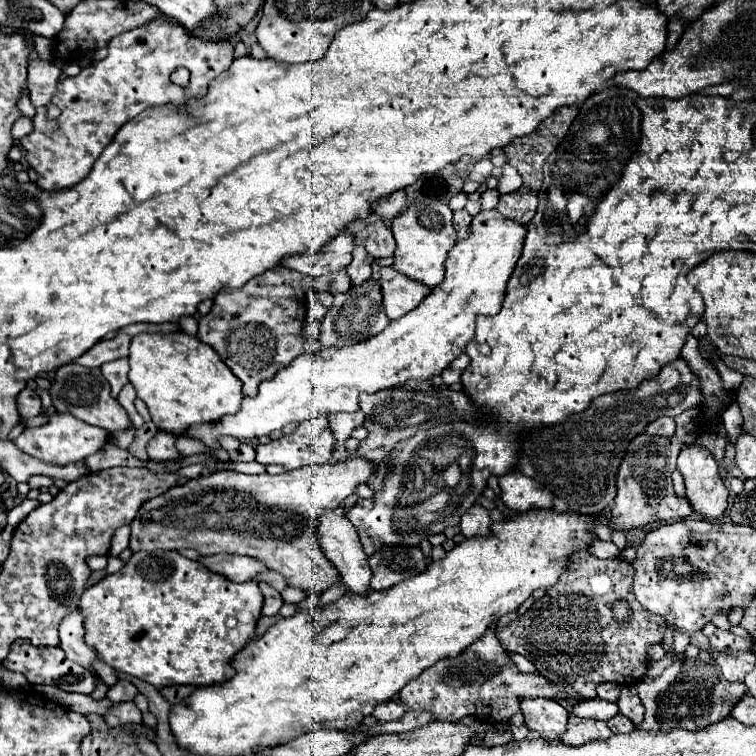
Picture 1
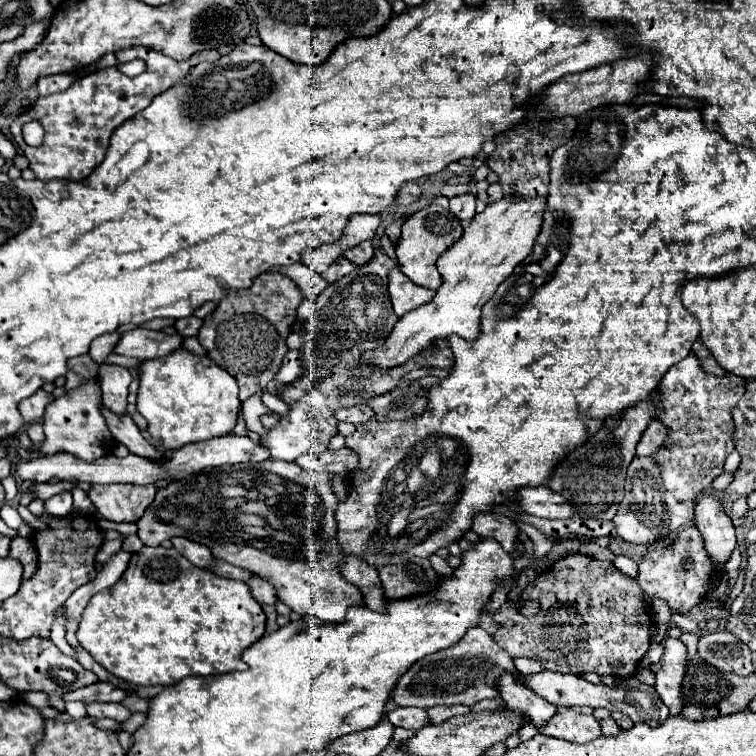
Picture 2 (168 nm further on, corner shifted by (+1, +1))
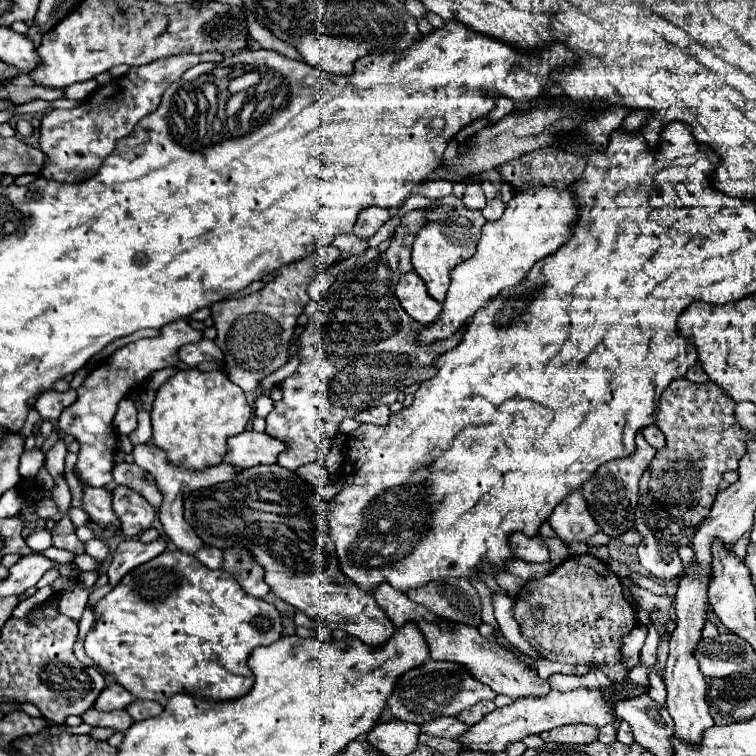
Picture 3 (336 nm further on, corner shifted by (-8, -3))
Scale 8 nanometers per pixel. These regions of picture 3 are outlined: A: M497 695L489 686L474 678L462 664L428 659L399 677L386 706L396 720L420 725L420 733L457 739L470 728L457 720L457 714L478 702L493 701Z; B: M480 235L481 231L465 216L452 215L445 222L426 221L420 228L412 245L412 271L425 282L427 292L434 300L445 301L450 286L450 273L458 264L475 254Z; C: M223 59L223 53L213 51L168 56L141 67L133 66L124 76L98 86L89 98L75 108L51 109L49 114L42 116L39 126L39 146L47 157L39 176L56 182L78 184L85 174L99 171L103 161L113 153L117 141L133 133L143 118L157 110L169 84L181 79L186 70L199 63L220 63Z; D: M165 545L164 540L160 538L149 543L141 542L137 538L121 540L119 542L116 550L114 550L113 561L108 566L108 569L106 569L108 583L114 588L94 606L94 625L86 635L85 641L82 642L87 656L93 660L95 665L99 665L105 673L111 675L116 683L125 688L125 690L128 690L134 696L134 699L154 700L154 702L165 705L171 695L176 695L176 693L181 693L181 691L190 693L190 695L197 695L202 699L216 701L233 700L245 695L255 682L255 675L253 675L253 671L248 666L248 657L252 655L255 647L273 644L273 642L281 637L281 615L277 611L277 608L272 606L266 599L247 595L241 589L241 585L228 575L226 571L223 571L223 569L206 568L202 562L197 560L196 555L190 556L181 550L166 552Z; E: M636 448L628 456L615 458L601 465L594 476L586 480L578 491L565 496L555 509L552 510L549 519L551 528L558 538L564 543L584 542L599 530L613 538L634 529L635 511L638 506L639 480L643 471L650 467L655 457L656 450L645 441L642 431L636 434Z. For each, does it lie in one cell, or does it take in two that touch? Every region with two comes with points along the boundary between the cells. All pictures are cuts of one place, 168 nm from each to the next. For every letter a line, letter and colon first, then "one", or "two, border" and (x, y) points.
A: two, border (455, 717), (441, 716), (419, 724)
B: one
C: one
D: two, border (164, 551), (137, 565), (113, 586)
E: two, border (578, 491), (585, 500), (586, 508), (594, 522), (600, 529)

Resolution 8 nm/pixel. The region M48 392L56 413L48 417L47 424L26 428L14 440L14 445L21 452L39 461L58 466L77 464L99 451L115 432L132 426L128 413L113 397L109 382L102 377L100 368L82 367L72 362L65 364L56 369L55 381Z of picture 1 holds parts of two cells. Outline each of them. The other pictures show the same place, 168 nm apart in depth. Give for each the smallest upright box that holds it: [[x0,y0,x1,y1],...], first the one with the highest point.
[[49,363,132,435],[14,413,112,466]]

